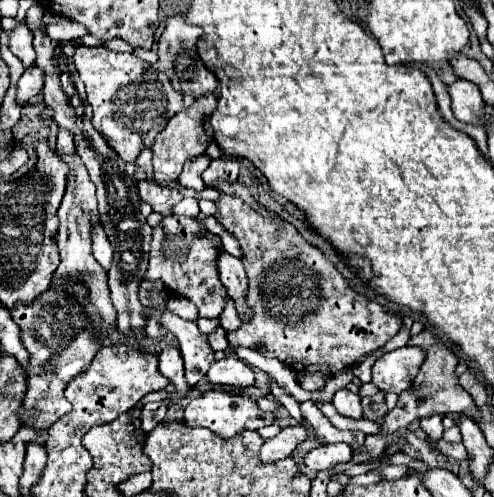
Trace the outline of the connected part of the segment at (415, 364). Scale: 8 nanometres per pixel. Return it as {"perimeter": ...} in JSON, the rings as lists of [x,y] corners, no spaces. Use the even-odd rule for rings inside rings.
{"perimeter":[[[402,347],[380,357],[372,367],[372,383],[388,393],[400,395],[410,389],[420,365],[424,363],[424,351],[420,347]]]}

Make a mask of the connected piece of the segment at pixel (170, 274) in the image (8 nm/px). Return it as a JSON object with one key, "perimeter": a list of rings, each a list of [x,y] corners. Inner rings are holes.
{"perimeter":[[[164,217],[162,223],[152,229],[150,265],[146,279],[160,279],[170,289],[170,293],[178,293],[190,299],[200,309],[200,317],[220,317],[226,303],[226,287],[220,283],[216,265],[220,251],[220,239],[208,235],[194,217]]]}

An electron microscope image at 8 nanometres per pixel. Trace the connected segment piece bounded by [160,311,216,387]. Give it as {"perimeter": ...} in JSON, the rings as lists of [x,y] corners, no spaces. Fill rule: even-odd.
{"perimeter":[[[164,311],[160,323],[178,339],[179,349],[186,365],[186,381],[190,387],[194,387],[208,373],[210,365],[216,361],[208,337],[198,331],[196,323],[180,319],[170,311]]]}

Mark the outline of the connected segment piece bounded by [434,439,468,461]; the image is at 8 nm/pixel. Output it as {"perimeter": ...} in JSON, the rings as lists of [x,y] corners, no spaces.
{"perimeter":[[[440,439],[438,443],[434,443],[434,447],[436,447],[442,455],[446,455],[446,457],[454,457],[454,459],[458,459],[458,461],[464,461],[466,455],[468,455],[462,443],[448,443],[448,441]]]}

